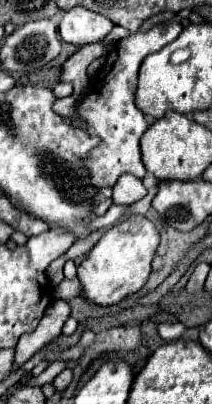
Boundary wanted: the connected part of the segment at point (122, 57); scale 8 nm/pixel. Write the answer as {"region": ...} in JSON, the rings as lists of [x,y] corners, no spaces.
{"region":[[[177,21],[157,23],[149,31],[137,31],[121,41],[109,51],[101,79],[99,75],[91,79],[89,91],[81,101],[79,115],[85,121],[85,129],[91,135],[99,135],[101,143],[87,155],[87,169],[93,175],[97,187],[113,187],[117,179],[125,173],[131,173],[139,179],[145,177],[145,165],[141,161],[141,137],[149,129],[145,115],[135,107],[135,87],[137,87],[137,73],[143,59],[149,53],[159,51],[167,43],[175,41],[181,33],[181,25]]]}

